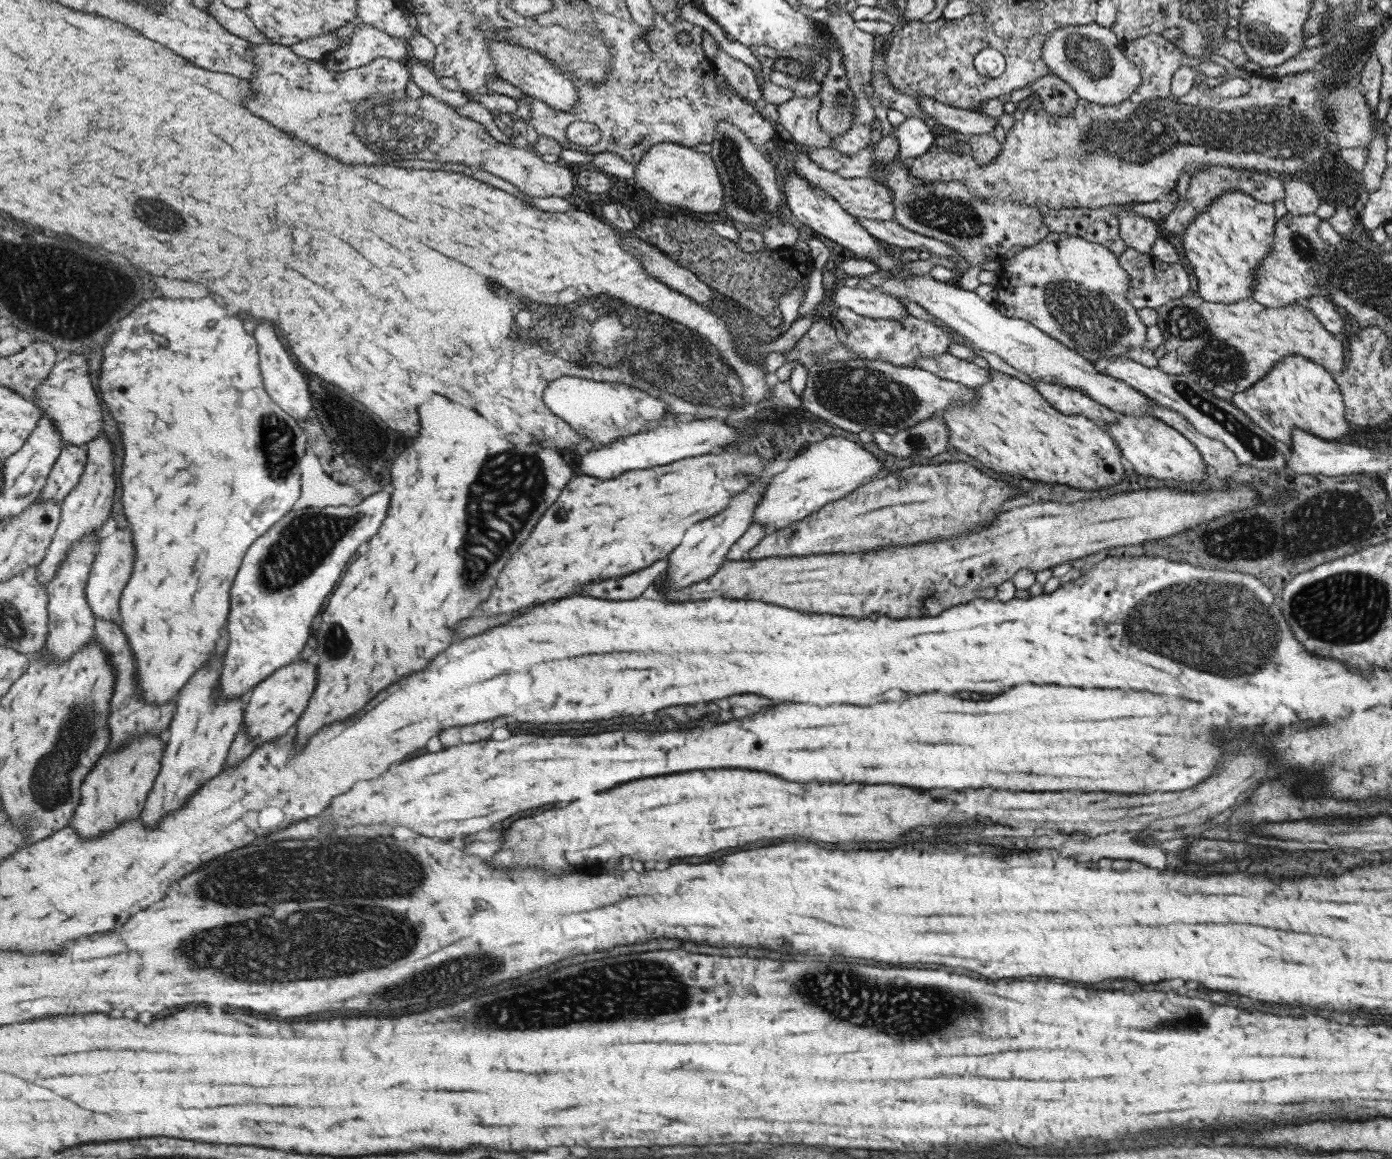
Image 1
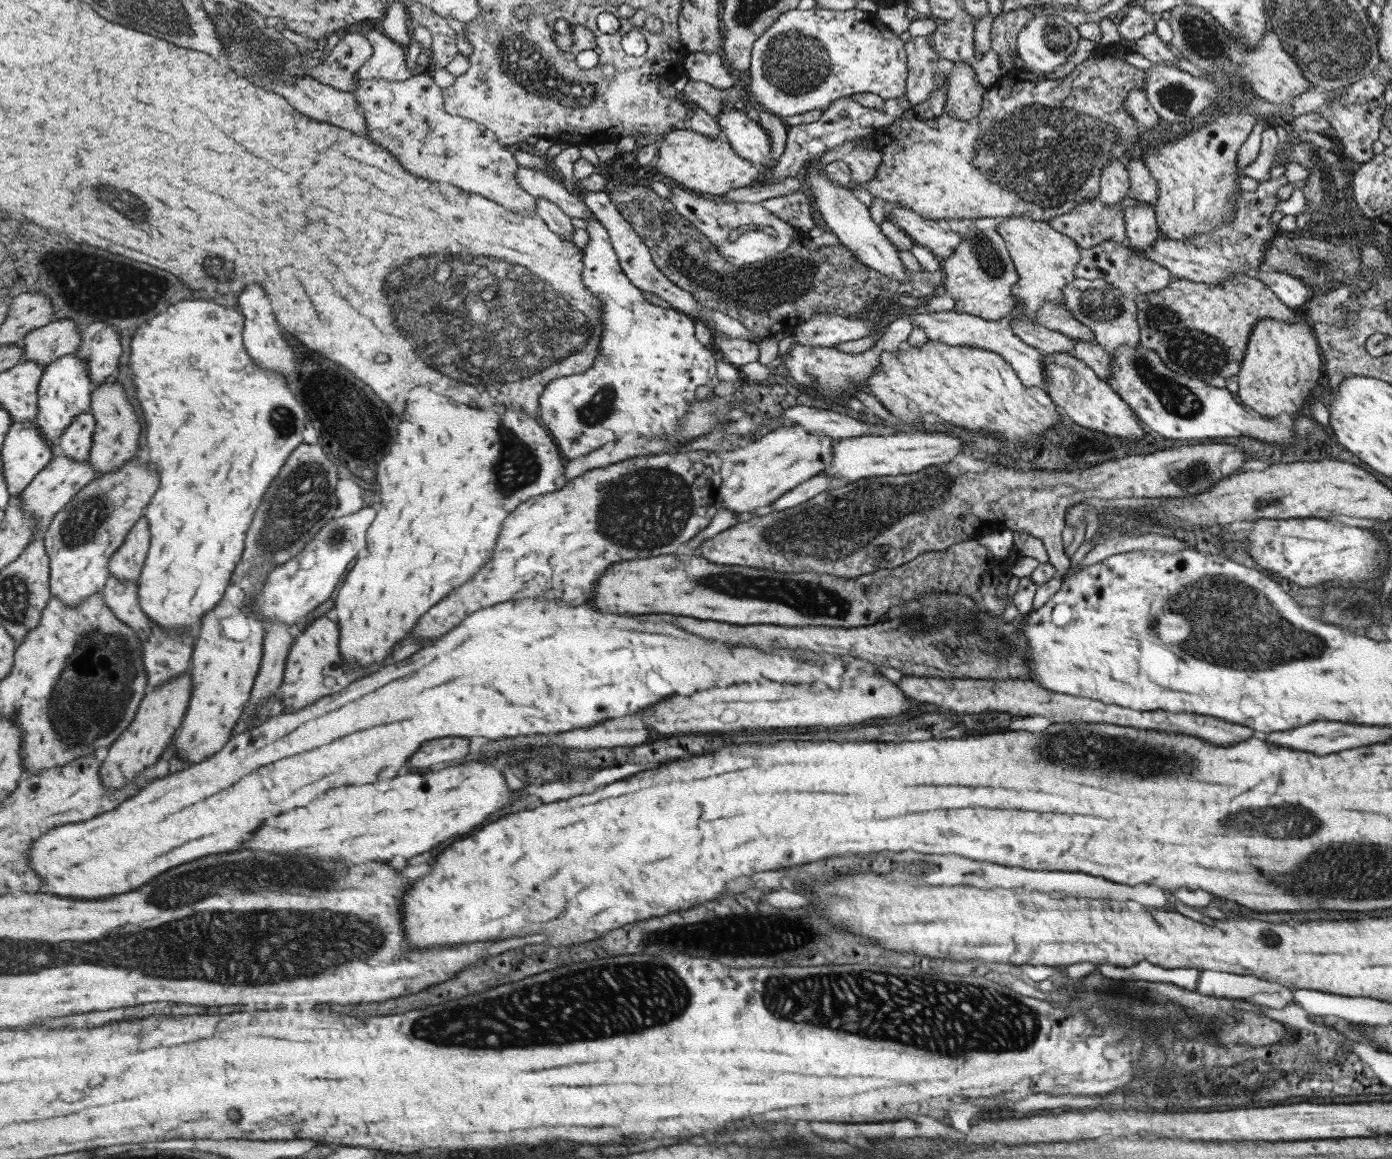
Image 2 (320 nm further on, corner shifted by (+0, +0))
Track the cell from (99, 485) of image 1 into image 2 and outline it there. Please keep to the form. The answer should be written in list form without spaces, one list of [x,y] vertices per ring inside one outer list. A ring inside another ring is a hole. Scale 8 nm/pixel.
[[[111,379],[95,387],[90,413],[96,418],[96,431],[90,456],[90,461],[96,468],[95,474],[105,476],[109,472],[117,472],[118,468],[125,466],[128,460],[137,456],[139,440],[143,434],[143,426],[139,422],[139,416],[131,404],[123,384]]]

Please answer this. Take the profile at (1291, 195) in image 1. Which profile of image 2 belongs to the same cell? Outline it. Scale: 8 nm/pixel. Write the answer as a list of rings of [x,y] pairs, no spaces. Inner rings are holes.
[[[1268,124],[1260,134],[1258,155],[1242,168],[1243,177],[1248,176],[1259,183],[1271,179],[1268,172],[1280,162],[1279,148],[1274,124]]]

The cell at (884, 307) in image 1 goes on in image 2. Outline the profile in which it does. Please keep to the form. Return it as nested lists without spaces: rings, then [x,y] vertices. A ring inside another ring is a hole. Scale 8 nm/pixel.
[[[923,307],[923,309],[919,309],[919,312],[911,311],[911,313],[902,309],[901,317],[909,317],[911,326],[919,326],[929,340],[935,340],[939,344],[957,347],[969,346],[969,348],[981,348],[981,350],[993,352],[1009,364],[1013,373],[1017,375],[1019,382],[1025,388],[1044,388],[1046,380],[1044,380],[1043,354],[1019,341],[1019,338],[1011,333],[1010,316],[997,320],[985,320],[972,314],[959,314],[952,310],[930,312],[930,310],[924,310]]]

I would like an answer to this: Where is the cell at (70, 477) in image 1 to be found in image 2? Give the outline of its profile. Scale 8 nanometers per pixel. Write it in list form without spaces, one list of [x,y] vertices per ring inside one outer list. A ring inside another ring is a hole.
[[[91,413],[76,416],[62,436],[60,447],[62,454],[78,461],[90,460],[94,434],[96,431],[96,418]]]

